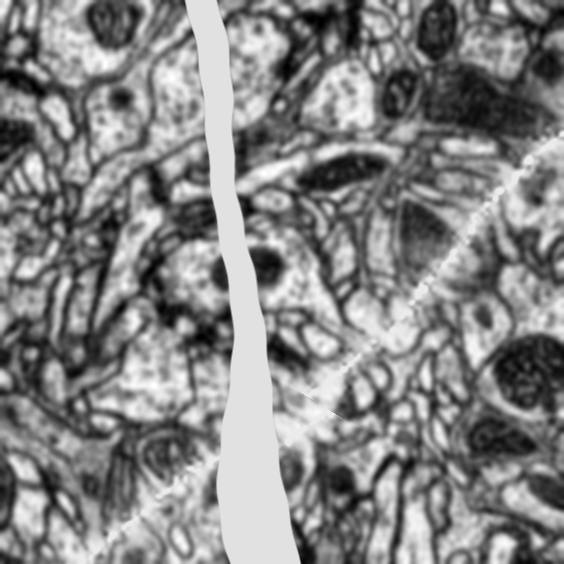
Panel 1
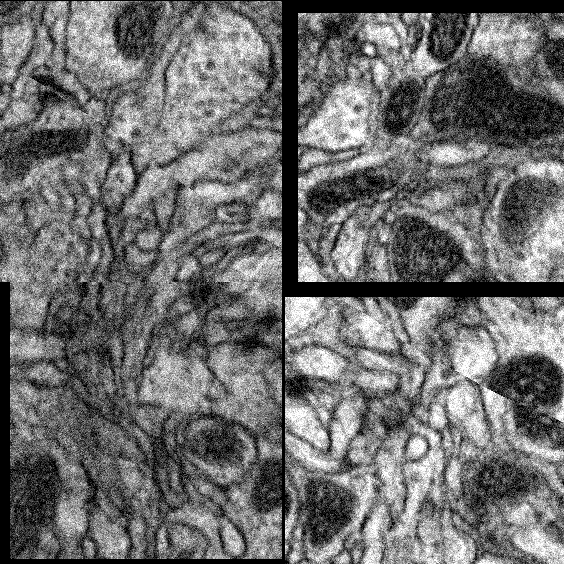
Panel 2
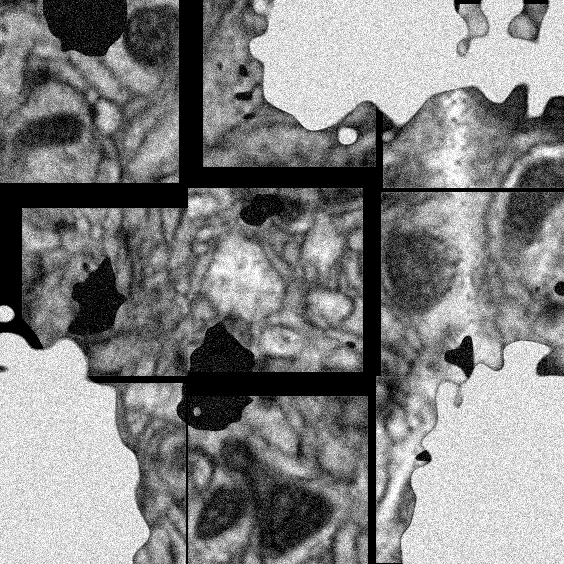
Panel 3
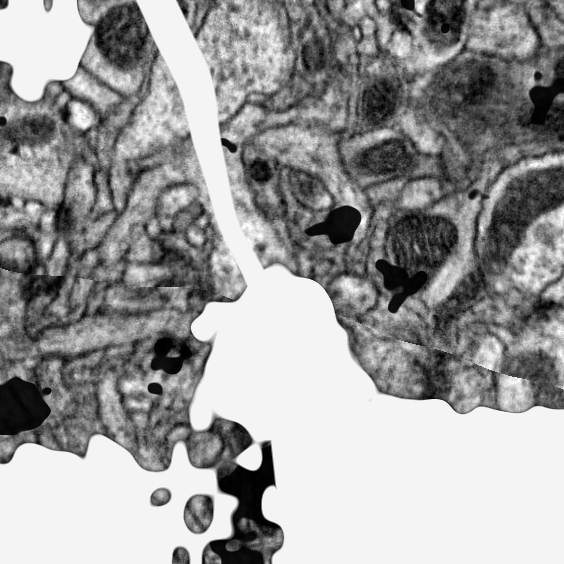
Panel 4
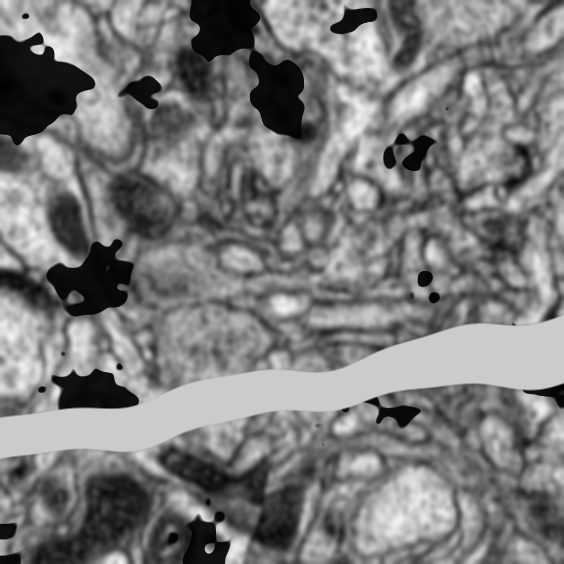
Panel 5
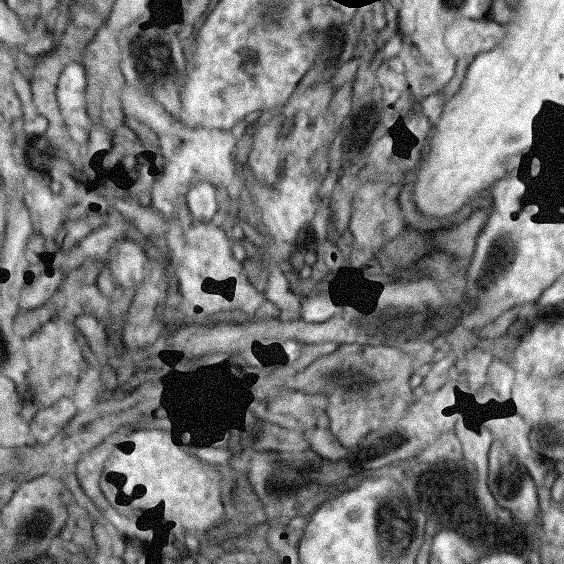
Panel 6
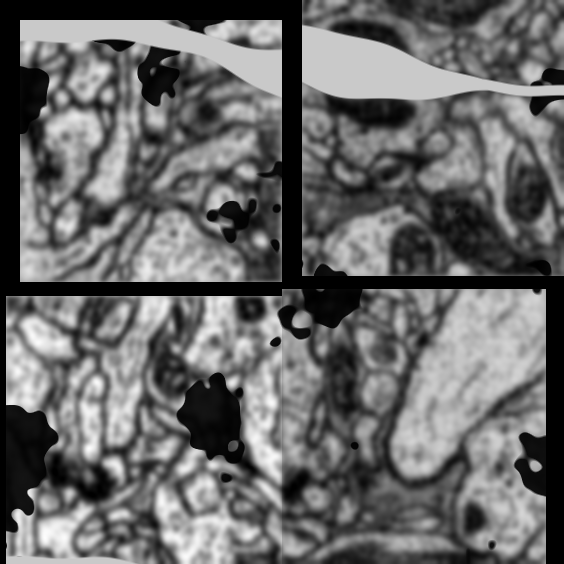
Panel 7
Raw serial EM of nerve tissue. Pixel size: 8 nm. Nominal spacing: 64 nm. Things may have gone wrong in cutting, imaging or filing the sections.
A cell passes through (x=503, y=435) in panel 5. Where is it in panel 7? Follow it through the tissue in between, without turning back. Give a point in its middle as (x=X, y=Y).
(x=66, y=228)

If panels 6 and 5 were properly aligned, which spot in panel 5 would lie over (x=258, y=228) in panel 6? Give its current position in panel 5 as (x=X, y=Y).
(x=314, y=182)

